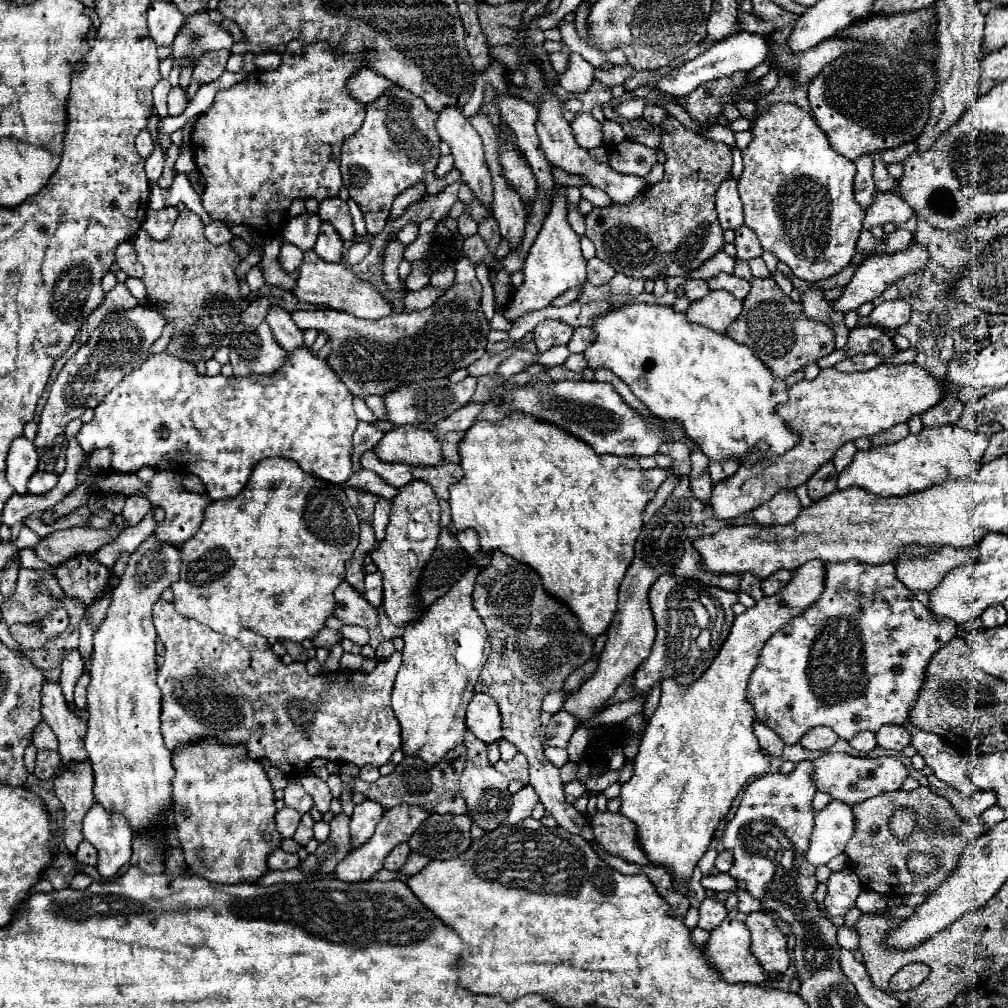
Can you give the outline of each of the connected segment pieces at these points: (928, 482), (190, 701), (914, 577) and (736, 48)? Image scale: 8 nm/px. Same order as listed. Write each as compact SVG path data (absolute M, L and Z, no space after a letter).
M944 424L940 428L922 428L918 434L908 434L896 444L882 448L858 450L850 466L840 474L838 488L858 486L876 496L904 496L930 488L944 478L966 478L982 466L982 454L988 446L988 436L982 432L968 432L956 424Z
M166 600L154 604L152 618L158 638L166 646L166 660L158 670L156 682L162 690L162 736L170 750L176 748L178 740L182 744L206 736L226 744L242 742L248 748L250 758L268 758L272 766L290 777L306 770L312 758L354 762L358 766L382 766L390 760L394 750L402 748L400 724L390 706L392 684L402 662L402 652L378 660L372 672L338 670L326 676L310 676L304 662L284 664L272 652L268 640L248 628L242 630L238 638L212 632L212 628L180 616L174 602Z
M908 546L908 550L896 560L896 574L910 590L930 592L940 584L940 580L956 566L974 562L976 548L956 550L956 548L940 548L938 552L926 554L918 546Z
M736 32L736 36L728 36L728 40L720 40L720 44L710 46L704 54L696 56L690 62L684 62L676 68L672 68L670 72L656 76L656 70L652 72L634 72L630 78L626 78L626 82L622 84L624 90L636 90L640 86L654 86L670 96L688 96L688 92L692 92L692 88L698 88L700 84L708 82L708 80L718 80L720 76L732 76L732 72L748 72L754 66L762 64L768 58L768 44L764 40L764 36L760 34L752 34L752 32Z

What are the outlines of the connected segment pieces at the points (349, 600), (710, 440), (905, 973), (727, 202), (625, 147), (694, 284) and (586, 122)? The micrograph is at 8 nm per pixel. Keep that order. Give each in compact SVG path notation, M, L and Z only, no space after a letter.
M342 582L336 592L336 608L334 616L342 620L344 624L358 624L364 628L372 628L378 624L376 608L364 600L362 594L358 594L348 582Z
M622 304L616 312L608 310L592 316L590 328L596 334L596 340L588 350L584 350L588 368L612 370L632 388L638 400L642 400L654 416L662 420L680 420L688 436L702 446L710 460L744 460L758 440L770 444L770 456L784 454L798 442L798 436L792 434L784 420L774 412L778 404L788 400L788 386L784 380L776 380L748 346L734 342L730 336L692 324L684 312L660 304Z
M914 962L914 964L908 964L904 966L900 972L896 972L892 978L890 978L890 988L894 992L902 992L902 990L912 990L916 986L922 984L924 978L928 978L930 974L930 968L922 962Z
M730 174L728 180L720 182L720 188L716 190L716 210L718 210L718 220L720 226L736 230L738 226L744 224L744 214L742 214L742 204L736 188L736 180Z
M624 140L612 148L610 166L622 174L646 176L650 168L658 162L656 152L656 148L648 148L636 140Z
M688 278L686 280L686 284L684 284L684 288L686 288L686 296L690 298L690 300L700 300L700 298L704 298L706 294L708 294L708 282L706 280L702 280L702 278Z
M582 112L574 118L572 122L572 130L576 136L576 142L580 144L580 148L590 150L602 144L602 124L588 112Z

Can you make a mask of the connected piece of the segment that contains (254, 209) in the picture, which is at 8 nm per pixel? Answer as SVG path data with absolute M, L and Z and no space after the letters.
M292 40L282 64L272 71L256 70L252 76L228 90L216 92L212 106L198 116L192 136L192 152L196 168L206 180L202 206L210 218L222 222L250 224L262 236L278 234L286 222L288 206L294 198L316 198L318 202L338 196L342 188L340 148L346 136L356 132L364 120L364 104L346 92L346 80L364 66L360 56L334 56L324 44L302 44Z

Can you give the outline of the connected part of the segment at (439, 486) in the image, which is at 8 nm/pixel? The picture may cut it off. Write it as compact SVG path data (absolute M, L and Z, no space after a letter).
M444 458L438 464L438 468L412 468L412 476L416 480L424 480L426 484L430 484L436 496L444 500L448 500L448 486L460 480L460 474L462 474L460 466L450 462L448 458Z

